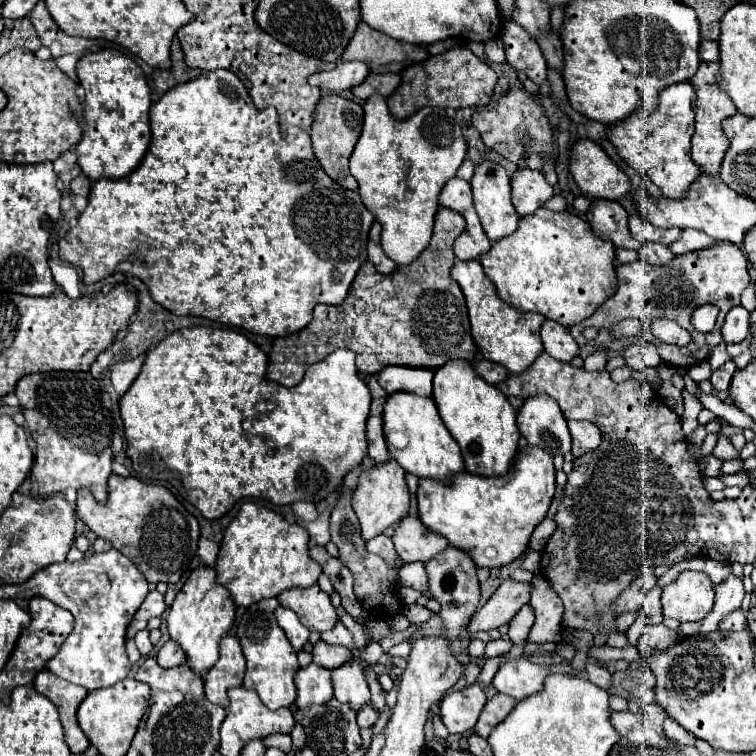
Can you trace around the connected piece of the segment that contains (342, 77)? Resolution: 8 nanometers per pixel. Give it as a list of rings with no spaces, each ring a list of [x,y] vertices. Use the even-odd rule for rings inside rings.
[[[339,60],[333,70],[311,74],[309,84],[341,92],[341,90],[349,90],[353,86],[359,86],[367,76],[369,76],[369,68],[365,62],[343,62],[343,60]]]

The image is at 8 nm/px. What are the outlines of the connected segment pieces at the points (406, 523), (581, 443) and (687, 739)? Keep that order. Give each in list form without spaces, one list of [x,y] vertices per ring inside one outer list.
[[[407,516],[399,522],[393,534],[395,550],[403,558],[403,562],[429,562],[443,550],[447,550],[449,542],[439,534],[429,532],[419,518]]]
[[[567,420],[569,424],[569,432],[571,432],[571,440],[573,440],[573,456],[583,456],[585,452],[591,452],[599,446],[601,442],[601,432],[597,426],[593,426],[593,422],[587,420]]]
[[[665,718],[665,722],[663,722],[663,730],[665,730],[665,734],[673,740],[673,742],[677,742],[677,744],[687,744],[687,746],[693,746],[695,744],[695,736],[691,734],[691,732],[687,732],[681,724],[677,724],[673,718]]]

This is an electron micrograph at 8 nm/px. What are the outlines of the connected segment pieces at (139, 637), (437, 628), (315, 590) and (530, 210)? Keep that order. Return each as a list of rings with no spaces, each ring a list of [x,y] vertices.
[[[139,630],[139,632],[135,634],[135,644],[137,644],[139,652],[145,654],[145,656],[153,652],[153,644],[151,644],[151,640],[149,640],[149,632],[147,632],[147,630]]]
[[[437,614],[429,622],[415,628],[415,632],[423,634],[423,636],[437,636],[437,634],[441,634],[441,630],[443,630],[443,624],[441,624],[441,618]]]
[[[317,584],[309,588],[289,588],[277,596],[279,604],[293,610],[301,624],[307,626],[311,632],[325,632],[331,630],[337,622],[335,608],[331,606],[331,600]]]
[[[519,168],[511,176],[511,188],[513,188],[513,206],[519,216],[535,214],[555,192],[553,186],[545,180],[543,172]]]

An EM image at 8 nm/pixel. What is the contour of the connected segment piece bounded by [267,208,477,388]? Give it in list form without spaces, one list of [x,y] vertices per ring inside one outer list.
[[[441,208],[435,216],[435,228],[429,248],[409,266],[399,266],[393,274],[383,276],[375,270],[371,262],[365,262],[361,270],[357,272],[351,290],[347,298],[339,306],[327,306],[317,304],[313,312],[313,320],[305,330],[299,334],[287,338],[277,338],[273,344],[273,350],[269,354],[269,368],[267,368],[267,380],[273,380],[281,386],[297,386],[305,374],[305,370],[323,360],[329,352],[337,348],[349,348],[357,354],[357,370],[363,374],[379,374],[385,366],[419,366],[419,368],[441,368],[449,360],[467,360],[473,362],[477,358],[477,346],[471,338],[469,318],[467,318],[467,306],[465,298],[461,294],[461,288],[457,282],[449,276],[451,266],[455,264],[453,244],[455,238],[463,234],[465,220],[459,212],[453,212],[449,208]]]

